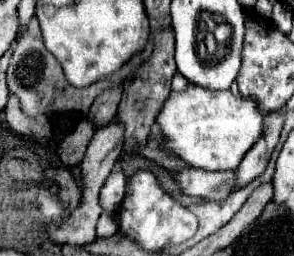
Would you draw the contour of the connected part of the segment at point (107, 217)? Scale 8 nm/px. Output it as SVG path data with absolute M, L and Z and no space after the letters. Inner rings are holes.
M102 212L98 226L96 226L96 234L98 236L112 236L118 232L118 220L114 218L112 212Z

